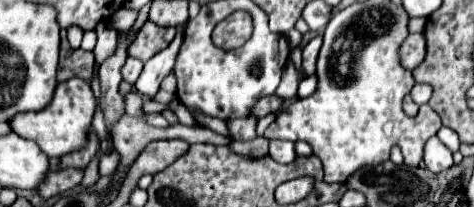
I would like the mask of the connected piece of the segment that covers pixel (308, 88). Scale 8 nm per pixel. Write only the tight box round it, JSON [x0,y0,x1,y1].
[297,75,317,97]

